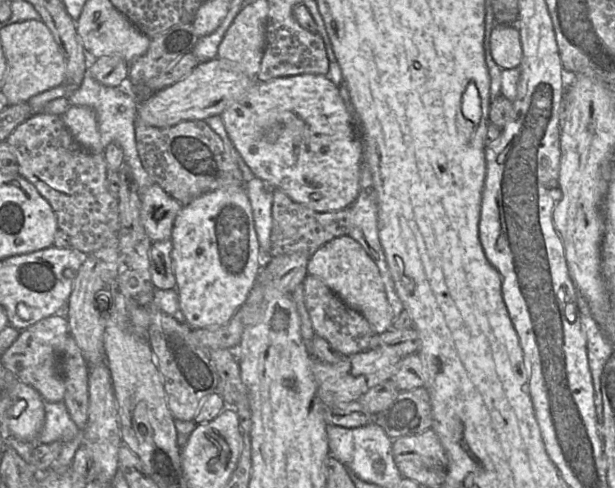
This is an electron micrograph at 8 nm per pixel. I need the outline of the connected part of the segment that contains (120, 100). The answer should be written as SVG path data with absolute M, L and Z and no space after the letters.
M87 72L81 86L75 92L67 94L64 86L61 85L34 95L29 99L28 103L33 115L36 115L42 113L44 106L48 102L62 97L67 97L71 105L87 106L95 111L102 147L105 148L110 143L118 144L122 150L124 162L131 168L139 191L146 190L155 183L144 169L136 147L134 121L137 118L137 101L124 93L124 87L105 86L93 79Z

